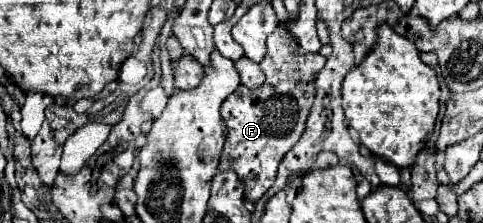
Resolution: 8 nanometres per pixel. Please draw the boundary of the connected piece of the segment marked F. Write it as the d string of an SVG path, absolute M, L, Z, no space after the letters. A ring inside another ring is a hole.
M285 23L267 39L267 57L259 63L267 81L259 89L239 87L221 105L221 115L227 125L227 141L221 153L219 171L235 171L245 187L245 199L257 203L273 185L277 167L285 153L299 141L305 131L305 119L315 99L313 81L325 65L319 53L305 53L287 31Z

